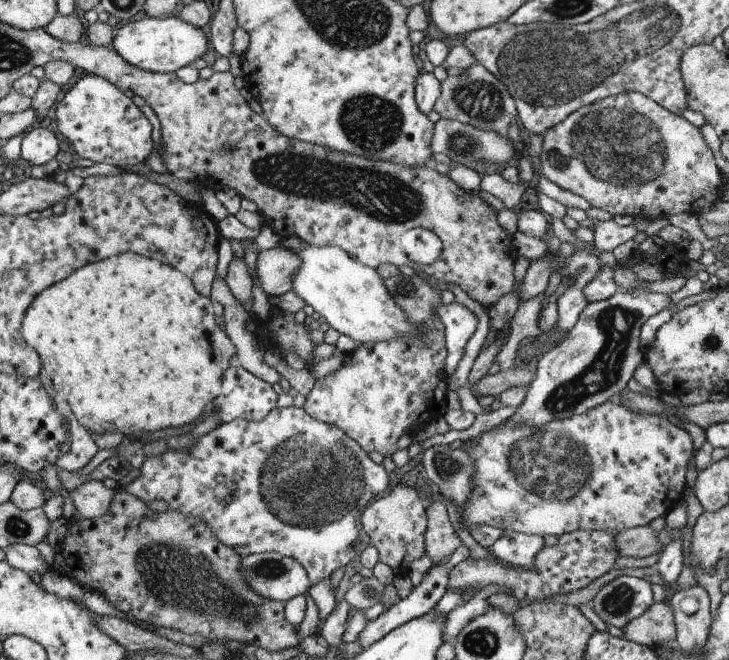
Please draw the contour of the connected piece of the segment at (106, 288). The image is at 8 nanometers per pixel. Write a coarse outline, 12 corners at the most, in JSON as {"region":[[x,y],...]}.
{"region":[[172,266],[35,294],[41,374],[91,434],[189,429],[236,350]]}

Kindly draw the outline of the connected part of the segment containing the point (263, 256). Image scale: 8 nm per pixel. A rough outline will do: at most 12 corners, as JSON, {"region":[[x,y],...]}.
{"region":[[278,243],[260,250],[255,276],[266,296],[291,290],[301,266],[295,251]]}

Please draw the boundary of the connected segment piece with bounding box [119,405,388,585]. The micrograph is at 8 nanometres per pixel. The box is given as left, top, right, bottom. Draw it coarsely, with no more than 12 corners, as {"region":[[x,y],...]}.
{"region":[[293,405],[144,457],[119,489],[310,585],[386,470]]}

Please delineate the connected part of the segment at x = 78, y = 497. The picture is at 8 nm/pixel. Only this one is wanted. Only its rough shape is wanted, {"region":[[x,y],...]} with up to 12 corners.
{"region":[[87,480],[66,491],[82,518],[109,510],[115,490]]}

